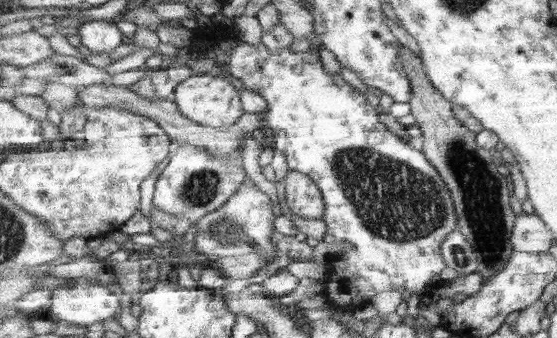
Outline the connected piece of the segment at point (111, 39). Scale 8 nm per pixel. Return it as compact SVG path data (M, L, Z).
M85 20L79 31L82 45L90 51L111 53L127 41L116 20Z

